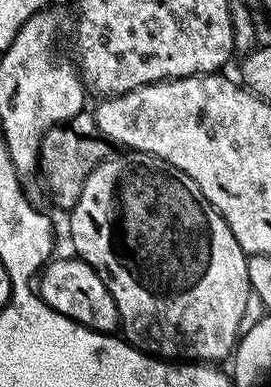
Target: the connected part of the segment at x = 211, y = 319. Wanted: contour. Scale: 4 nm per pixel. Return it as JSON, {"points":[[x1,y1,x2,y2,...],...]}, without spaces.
{"points":[[120,154,124,155,118,156,117,159,116,156,110,157,102,165,98,165,98,169,94,169,94,173,90,173,78,201,67,212,68,235,72,238,73,249,76,250,73,252,84,262,90,264,98,273,98,277,102,277,102,285,106,285,106,289,110,289,110,297,114,297,114,305,118,305,123,338,133,347,169,361,179,360,183,356,180,354,183,353,185,347,192,354,189,356,193,360,207,361,212,365,219,364,221,362,219,359,226,358,225,360,227,360,233,354,242,334,240,329,242,317,246,313,247,297,252,293,246,277,248,255,242,249,242,245,238,245,230,225,226,225,226,221,213,209,210,201,206,201,202,189,198,189,198,185,194,181,190,181,190,177,186,177,186,173,174,169,169,163,153,155]]}

